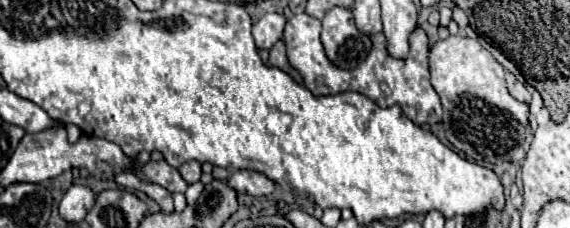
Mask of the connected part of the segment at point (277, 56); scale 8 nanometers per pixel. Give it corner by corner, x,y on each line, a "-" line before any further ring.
279,40
273,48
271,48
271,56
269,56
269,62
267,62
269,66
275,66
275,68
279,68
279,70
283,70
283,72
287,72
295,82
299,82
299,84
303,84
303,78
301,78
301,74
287,62
287,56
285,56
285,44
283,44
283,40

